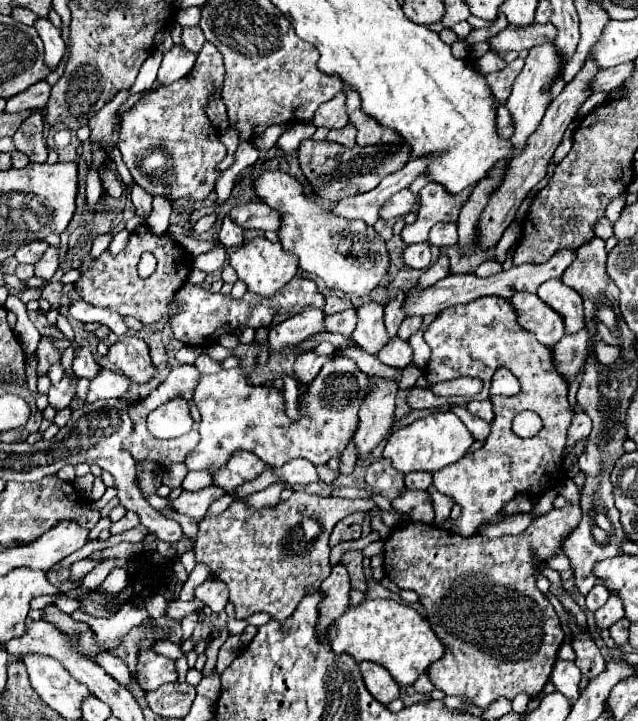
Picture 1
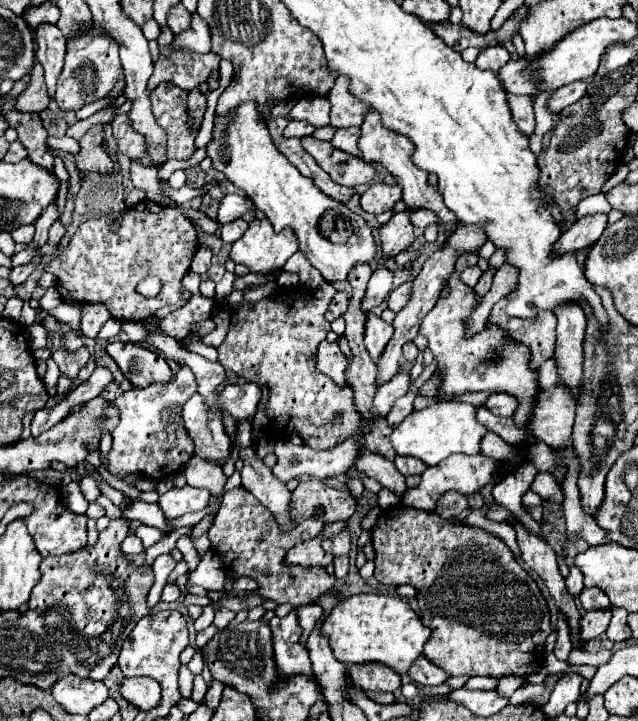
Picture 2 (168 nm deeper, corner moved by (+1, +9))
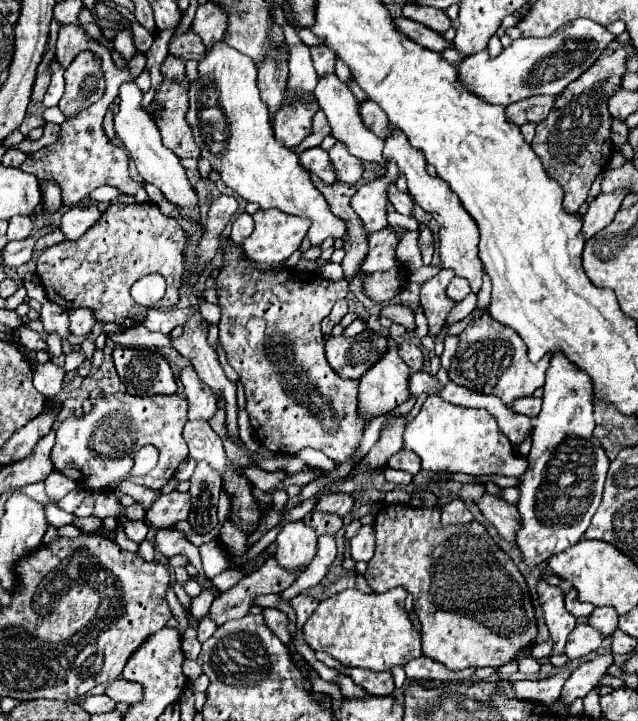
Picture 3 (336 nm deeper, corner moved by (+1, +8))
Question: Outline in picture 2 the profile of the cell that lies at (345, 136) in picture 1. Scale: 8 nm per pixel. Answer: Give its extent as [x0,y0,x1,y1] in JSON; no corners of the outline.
[332,128,362,156]

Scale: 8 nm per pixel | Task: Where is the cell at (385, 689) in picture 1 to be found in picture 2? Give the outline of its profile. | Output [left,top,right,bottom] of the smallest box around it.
[348,664,400,692]

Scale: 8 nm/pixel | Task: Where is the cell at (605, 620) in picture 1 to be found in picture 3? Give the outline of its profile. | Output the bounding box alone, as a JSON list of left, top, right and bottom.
[566,625,602,659]

